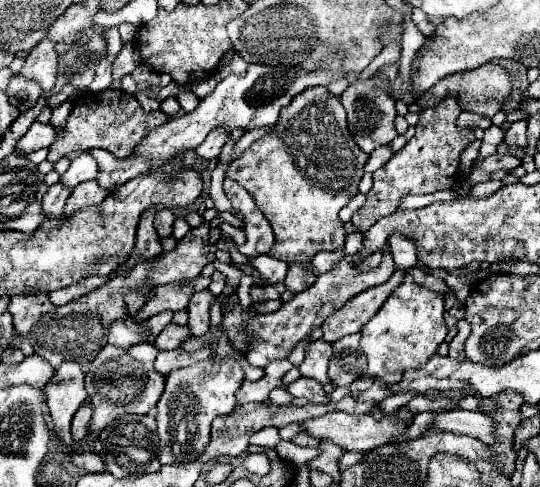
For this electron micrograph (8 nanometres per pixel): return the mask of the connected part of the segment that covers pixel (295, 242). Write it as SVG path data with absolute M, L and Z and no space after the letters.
M309 87L295 95L291 105L283 107L277 125L269 135L255 141L237 161L231 163L227 177L239 181L255 197L263 215L267 215L277 239L269 255L311 269L311 259L319 251L341 251L345 247L347 233L339 219L339 211L359 193L357 185L363 177L365 161L367 153L363 153L353 141L339 97L331 95L325 87Z

